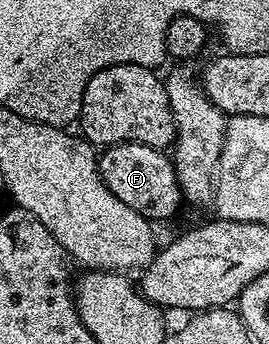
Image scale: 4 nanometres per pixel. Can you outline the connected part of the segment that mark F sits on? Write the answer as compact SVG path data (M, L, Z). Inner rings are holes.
M111 144L100 153L97 169L115 198L127 202L131 210L150 222L171 219L183 205L181 184L177 181L172 159L160 148L146 144Z

